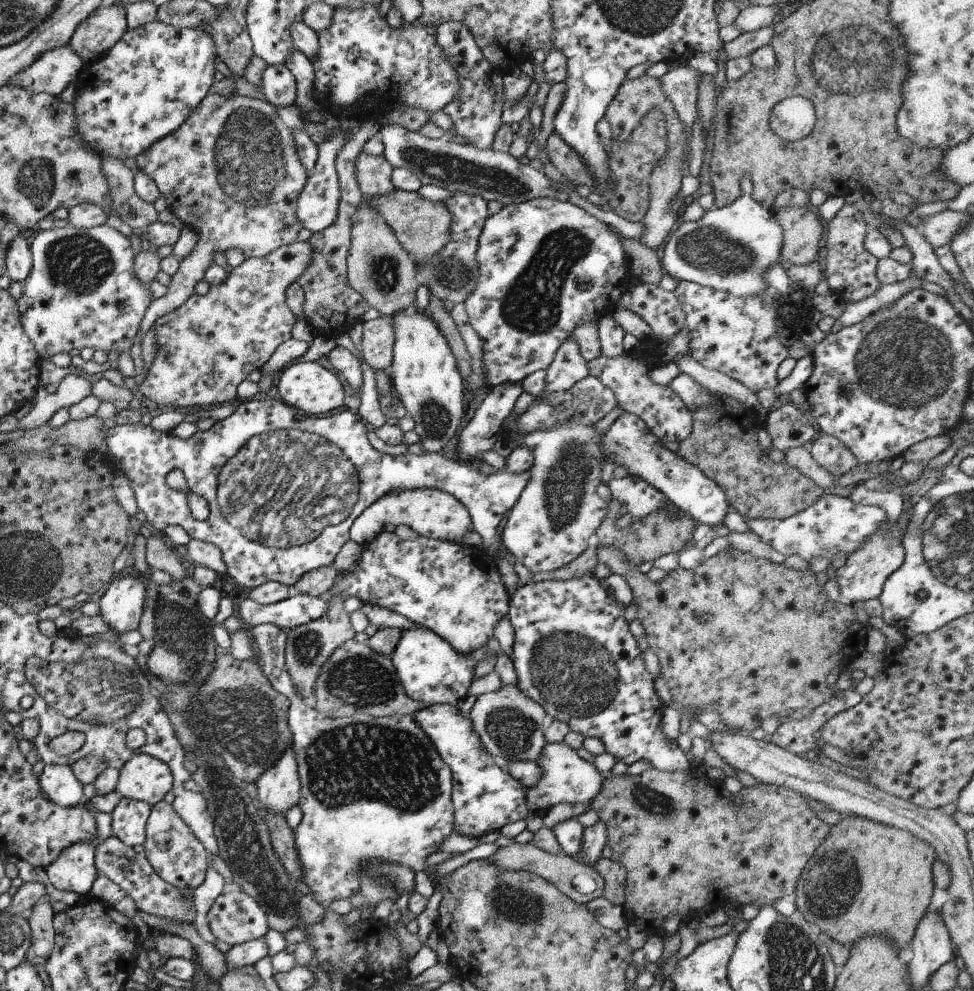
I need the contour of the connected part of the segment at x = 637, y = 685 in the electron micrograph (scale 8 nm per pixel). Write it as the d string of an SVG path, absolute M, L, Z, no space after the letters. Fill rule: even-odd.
M592 575L519 585L508 597L506 615L514 633L514 638L506 643L517 676L516 686L525 696L543 706L547 718L565 722L568 731L577 732L584 738L597 738L605 753L624 766L647 760L653 770L696 772L689 766L676 739L667 740L661 732L662 702L654 692L654 680L644 668L638 644L629 632L623 617L624 609Z

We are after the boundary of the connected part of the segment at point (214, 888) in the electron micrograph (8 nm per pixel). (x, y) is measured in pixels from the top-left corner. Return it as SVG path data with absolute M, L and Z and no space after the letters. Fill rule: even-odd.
M207 865L203 882L193 889L193 896L191 896L195 910L193 928L199 934L199 938L207 943L213 943L214 939L209 931L209 924L207 924L207 912L209 912L213 900L222 893L223 884L224 879L211 866Z

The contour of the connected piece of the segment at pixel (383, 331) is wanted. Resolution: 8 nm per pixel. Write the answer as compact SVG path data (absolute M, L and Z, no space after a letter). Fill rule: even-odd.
M380 316L375 320L361 322L360 356L373 371L385 370L392 362L393 332L392 316Z

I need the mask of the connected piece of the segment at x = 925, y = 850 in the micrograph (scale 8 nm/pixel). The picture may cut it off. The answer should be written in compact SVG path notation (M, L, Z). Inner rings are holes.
M845 815L831 826L827 838L817 846L807 860L796 881L793 902L803 919L822 933L823 937L849 946L868 935L883 935L898 948L907 945L916 925L924 916L932 896L932 863L936 859L933 848L903 829L897 829L864 817Z

